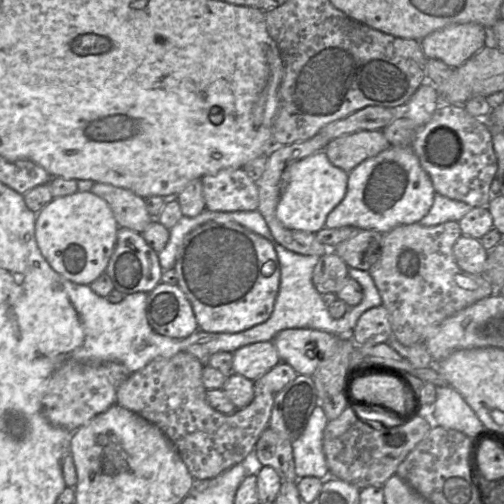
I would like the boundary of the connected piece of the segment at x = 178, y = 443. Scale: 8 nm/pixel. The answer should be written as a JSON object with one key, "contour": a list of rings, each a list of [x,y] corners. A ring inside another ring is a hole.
{"contour":[[[186,352],[158,358],[128,376],[117,389],[117,404],[158,426],[171,440],[194,479],[215,478],[232,466],[242,463],[254,451],[265,429],[269,427],[277,394],[298,373],[280,361],[254,381],[252,402],[232,414],[213,409],[206,400],[202,371],[206,363]]]}

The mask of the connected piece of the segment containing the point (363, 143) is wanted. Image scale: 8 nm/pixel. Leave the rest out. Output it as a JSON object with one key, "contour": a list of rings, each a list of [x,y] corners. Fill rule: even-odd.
{"contour":[[[363,130],[331,140],[324,150],[334,166],[350,173],[361,162],[390,146],[382,131]]]}

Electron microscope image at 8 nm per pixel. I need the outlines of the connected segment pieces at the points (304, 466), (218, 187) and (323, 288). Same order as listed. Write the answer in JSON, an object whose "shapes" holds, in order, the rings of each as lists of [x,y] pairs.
{"shapes":[[[[317,405],[303,433],[292,441],[295,473],[298,479],[313,476],[324,480],[329,477],[323,451],[323,434],[328,421],[322,407]]],[[[227,168],[202,180],[205,209],[216,212],[258,210],[258,186],[243,168]]],[[[333,251],[319,258],[312,276],[312,282],[321,294],[337,293],[338,284],[348,276],[348,266]]]]}

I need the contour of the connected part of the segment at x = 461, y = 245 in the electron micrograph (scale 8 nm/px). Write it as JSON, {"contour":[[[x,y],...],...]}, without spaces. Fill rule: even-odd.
{"contour":[[[460,236],[453,246],[453,255],[457,265],[463,271],[485,276],[488,251],[480,240],[469,236]]]}

